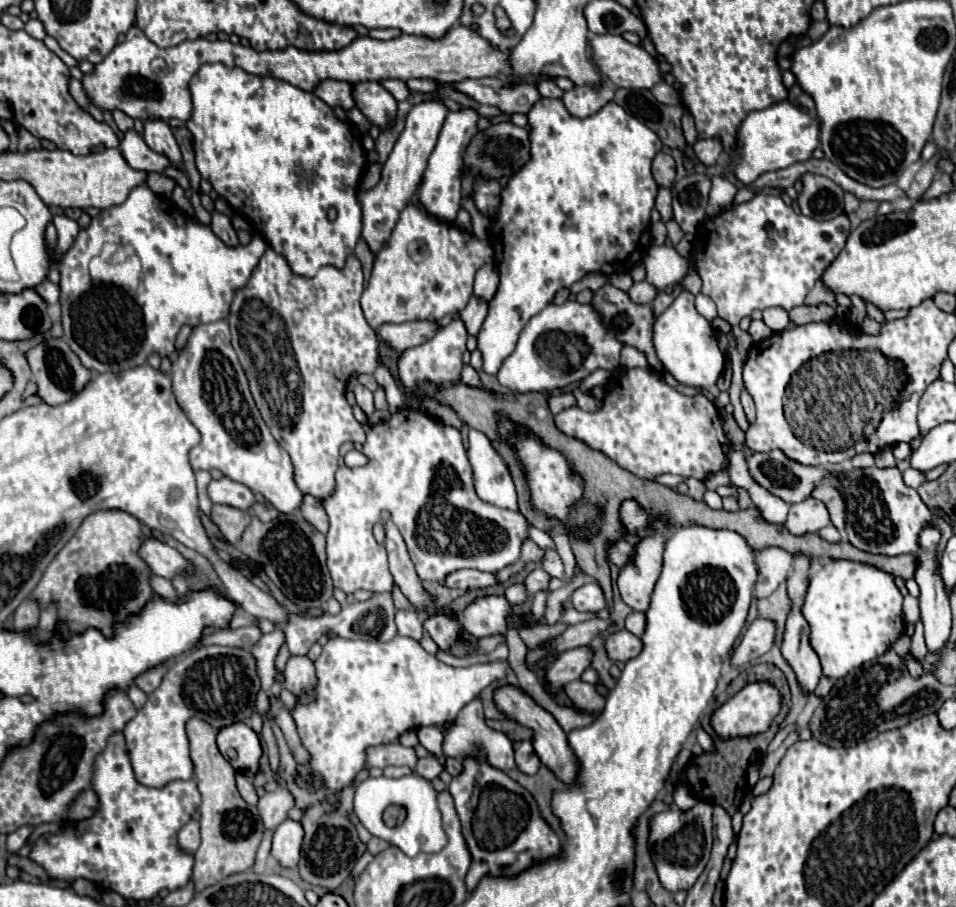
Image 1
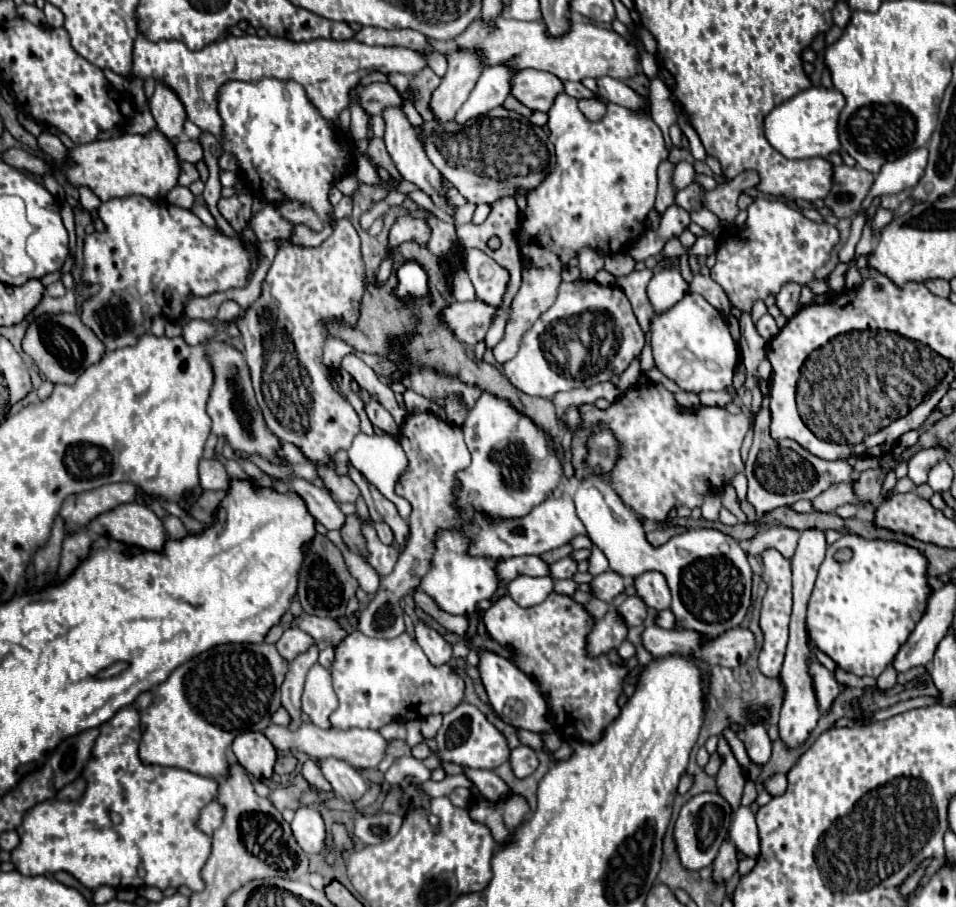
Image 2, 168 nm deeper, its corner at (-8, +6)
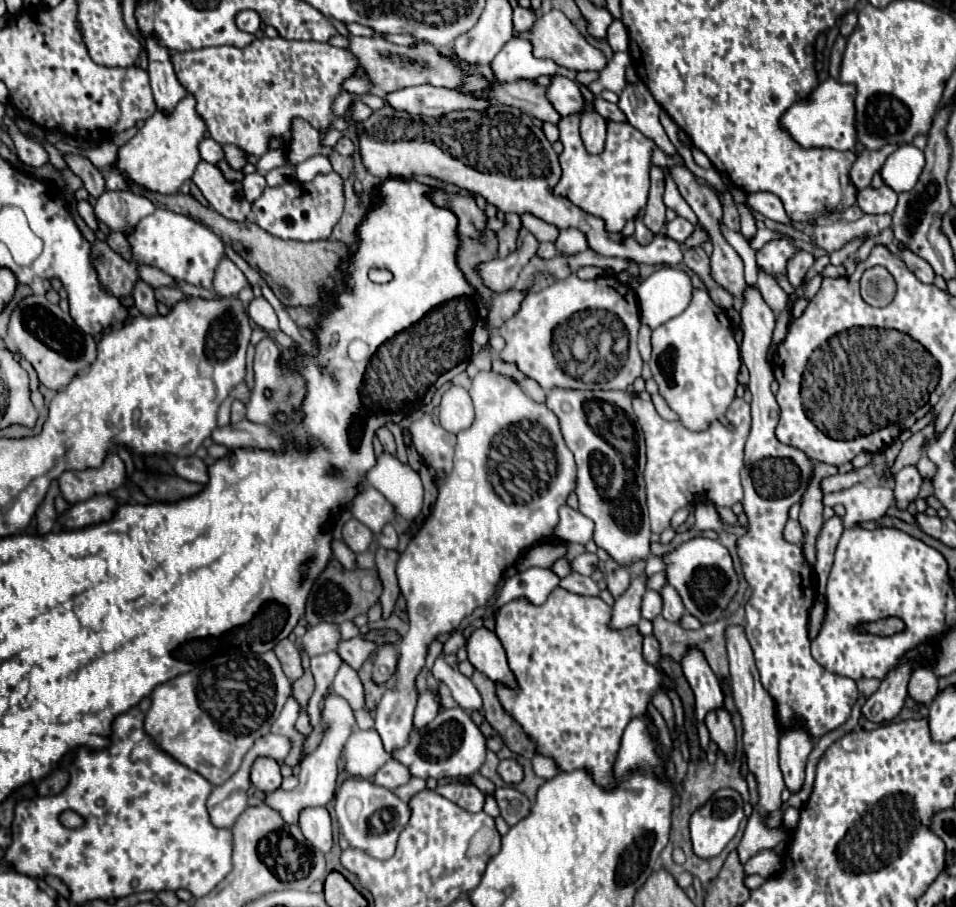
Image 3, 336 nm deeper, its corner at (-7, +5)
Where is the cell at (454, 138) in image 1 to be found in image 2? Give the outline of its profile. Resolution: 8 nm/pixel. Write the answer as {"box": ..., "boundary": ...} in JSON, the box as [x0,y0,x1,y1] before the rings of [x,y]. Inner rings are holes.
{"box":[462,66,512,122],"boundary":[[[490,66],[482,72],[478,78],[474,90],[470,92],[468,100],[464,102],[462,110],[462,122],[468,122],[470,118],[478,118],[482,114],[488,114],[490,110],[502,106],[506,96],[510,94],[510,78],[512,70],[506,66]]]}

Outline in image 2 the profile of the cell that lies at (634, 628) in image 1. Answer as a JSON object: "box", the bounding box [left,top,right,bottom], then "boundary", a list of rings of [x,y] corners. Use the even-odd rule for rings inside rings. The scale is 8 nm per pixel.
{"box":[654,610,674,630],"boundary":[[[662,610],[662,612],[656,614],[654,622],[656,622],[656,626],[670,630],[670,628],[674,628],[674,614],[670,610]]]}

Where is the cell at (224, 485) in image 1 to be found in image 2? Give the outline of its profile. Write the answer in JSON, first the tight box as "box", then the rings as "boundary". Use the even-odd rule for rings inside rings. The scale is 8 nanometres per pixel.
{"box":[200,460,234,490],"boundary":[[[218,460],[200,462],[200,486],[204,490],[228,490],[234,478],[228,474],[226,466]]]}

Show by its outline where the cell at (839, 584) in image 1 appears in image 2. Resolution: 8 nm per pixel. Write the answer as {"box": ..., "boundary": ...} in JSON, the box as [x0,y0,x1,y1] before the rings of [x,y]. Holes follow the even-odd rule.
{"box":[808,534,930,678],"boundary":[[[852,534],[842,536],[828,546],[808,604],[810,642],[842,670],[876,678],[894,660],[926,610],[930,596],[926,566],[928,560],[914,548]],[[840,548],[852,550],[848,562],[836,560]]]}

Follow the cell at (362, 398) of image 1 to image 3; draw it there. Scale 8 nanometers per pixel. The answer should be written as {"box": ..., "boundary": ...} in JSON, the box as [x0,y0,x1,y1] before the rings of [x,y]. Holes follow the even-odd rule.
{"box":[377,429,397,455],"boundary":[[[379,429],[377,431],[377,437],[379,437],[379,441],[381,441],[381,445],[383,445],[383,449],[389,453],[389,455],[397,455],[397,449],[395,449],[395,439],[393,439],[393,435],[391,435],[391,431],[389,429]]]}

